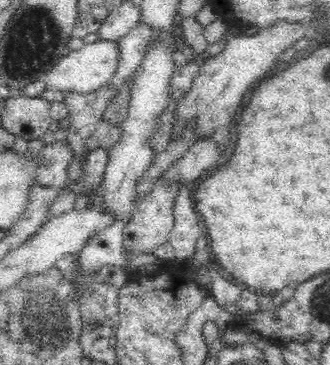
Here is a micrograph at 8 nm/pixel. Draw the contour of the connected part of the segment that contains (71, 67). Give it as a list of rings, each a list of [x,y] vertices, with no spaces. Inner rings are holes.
[[[96,41],[84,44],[79,50],[68,51],[59,62],[49,69],[44,81],[46,89],[57,89],[69,92],[90,93],[99,87],[108,85],[117,70],[117,58],[119,58],[119,43],[117,41]]]

